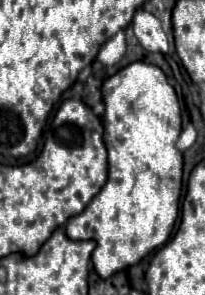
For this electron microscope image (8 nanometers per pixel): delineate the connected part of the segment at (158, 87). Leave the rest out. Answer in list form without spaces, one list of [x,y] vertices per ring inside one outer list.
[[[133,62],[119,70],[115,76],[103,84],[105,102],[105,142],[109,152],[109,178],[103,190],[89,202],[89,206],[69,218],[65,232],[71,240],[93,240],[97,248],[91,254],[93,268],[101,278],[111,278],[113,274],[139,264],[155,248],[161,248],[177,222],[179,198],[183,182],[183,156],[177,150],[177,138],[181,134],[181,108],[173,86],[161,68],[145,62]]]

